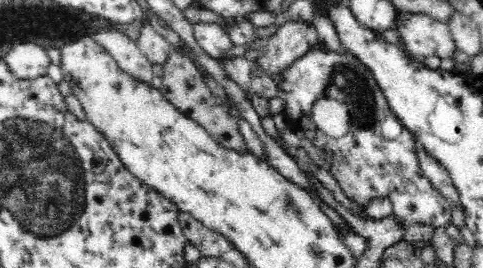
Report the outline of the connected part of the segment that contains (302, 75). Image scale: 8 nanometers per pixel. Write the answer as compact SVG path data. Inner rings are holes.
M317 43L295 61L282 77L283 81L278 84L276 96L284 101L283 113L289 113L287 119L290 127L300 130L307 127L307 123L314 121L318 134L313 143L319 149L332 151L332 161L328 166L347 198L365 208L375 198L388 197L393 207L392 216L396 219L397 225L405 229L409 225L431 225L435 228L451 223L452 205L436 187L433 187L428 176L424 175L416 148L418 143L412 132L399 124L398 116L390 110L381 88L357 58L347 51L333 52ZM331 109L339 109L335 115L331 115L337 131L323 131L321 125L327 125L323 123L323 119L329 117Z

